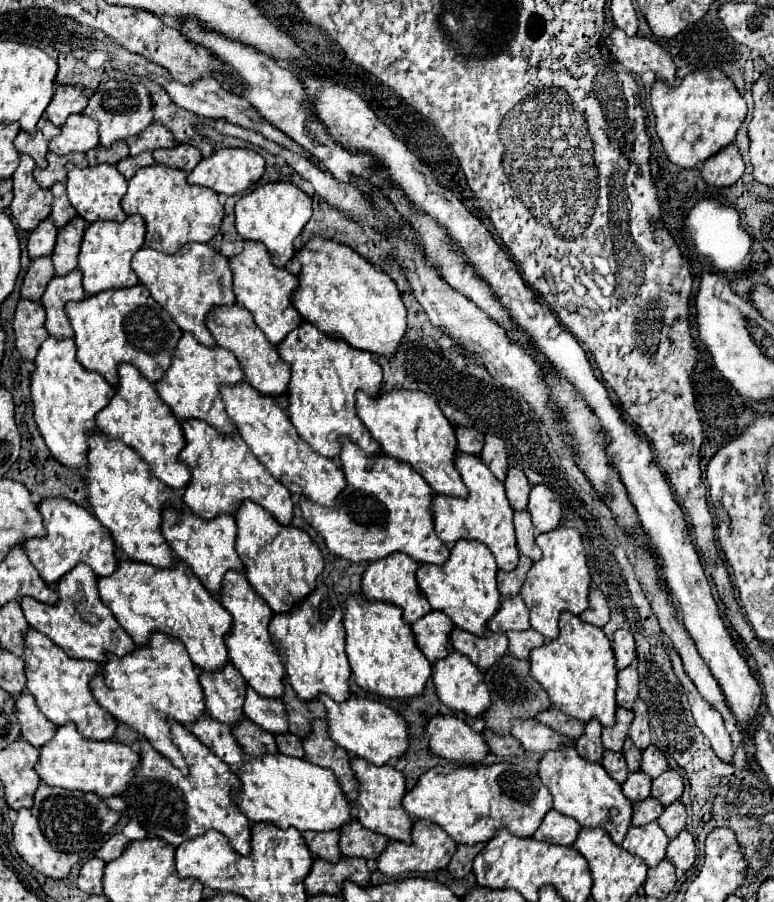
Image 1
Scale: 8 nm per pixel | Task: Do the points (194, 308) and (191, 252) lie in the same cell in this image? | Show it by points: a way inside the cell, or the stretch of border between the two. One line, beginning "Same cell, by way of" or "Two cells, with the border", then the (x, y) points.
Same cell, by way of (193, 280)

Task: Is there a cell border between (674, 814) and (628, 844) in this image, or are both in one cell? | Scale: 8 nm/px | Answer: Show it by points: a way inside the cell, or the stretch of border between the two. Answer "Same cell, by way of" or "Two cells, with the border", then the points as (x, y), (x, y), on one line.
Two cells, with the border (657, 820), (658, 825), (660, 825), (660, 827), (664, 830), (664, 833), (666, 833), (666, 835), (670, 838)

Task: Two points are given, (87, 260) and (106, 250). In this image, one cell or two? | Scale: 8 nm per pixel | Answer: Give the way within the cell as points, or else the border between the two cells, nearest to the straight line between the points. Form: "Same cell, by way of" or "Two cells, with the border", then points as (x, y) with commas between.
Same cell, by way of (97, 257)

